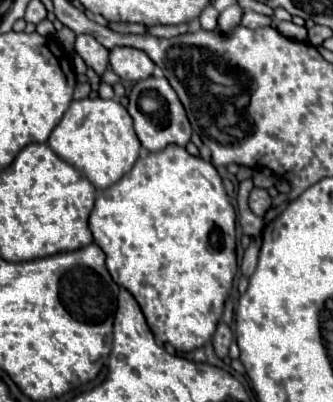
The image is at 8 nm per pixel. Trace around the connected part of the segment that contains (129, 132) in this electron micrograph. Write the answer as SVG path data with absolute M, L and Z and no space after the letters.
M100 97L72 101L62 121L50 133L48 145L60 159L82 171L96 189L106 189L126 175L142 149L128 111L118 101Z

